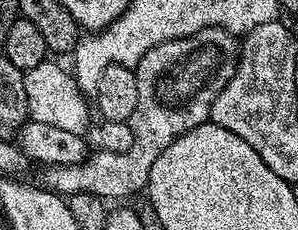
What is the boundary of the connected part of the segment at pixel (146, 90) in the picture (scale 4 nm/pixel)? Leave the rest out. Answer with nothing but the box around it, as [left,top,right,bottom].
[43,26,240,200]

